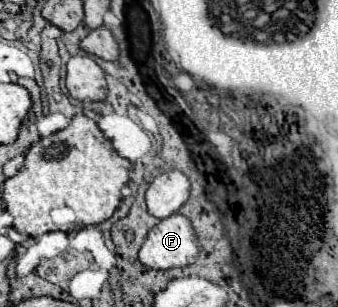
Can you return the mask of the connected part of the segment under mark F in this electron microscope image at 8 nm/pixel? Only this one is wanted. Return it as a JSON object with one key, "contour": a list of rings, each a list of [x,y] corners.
{"contour":[[[173,214],[149,230],[139,250],[139,262],[151,270],[169,270],[195,262],[197,254],[197,238],[189,220]]]}

